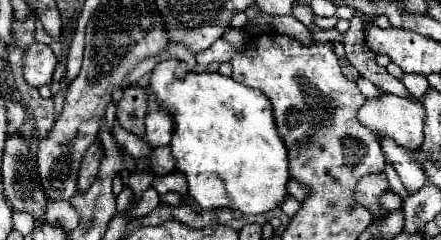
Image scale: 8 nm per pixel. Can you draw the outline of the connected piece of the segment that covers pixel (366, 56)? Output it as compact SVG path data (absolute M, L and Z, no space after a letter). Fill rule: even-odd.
M357 16L351 18L351 28L343 34L343 46L345 46L345 56L349 58L351 66L363 78L373 82L383 92L391 92L391 94L397 94L397 96L413 98L401 80L393 78L383 66L379 66L375 62L373 52L365 46L365 40L363 40L363 20L361 18L357 18Z

